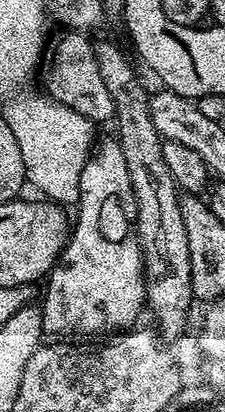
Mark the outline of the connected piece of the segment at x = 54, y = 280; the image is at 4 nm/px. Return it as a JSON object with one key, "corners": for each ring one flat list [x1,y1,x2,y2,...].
{"corners":[[67,244,52,270,46,276,48,288,44,291,44,305,39,308,43,334,48,337,72,337,68,335,104,335,107,331,120,333,131,328,132,323,146,307,146,284,144,263,124,263,120,267,100,267,96,263,86,263,82,247]]}

